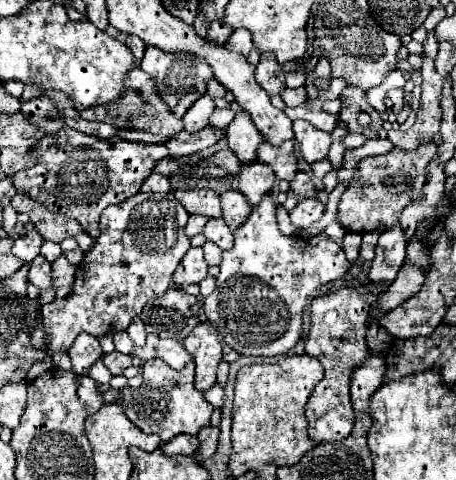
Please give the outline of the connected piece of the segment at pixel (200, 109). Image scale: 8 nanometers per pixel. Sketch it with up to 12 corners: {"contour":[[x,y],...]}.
{"contour":[[207,93],[183,117],[183,129],[189,133],[207,127],[213,99]]}

